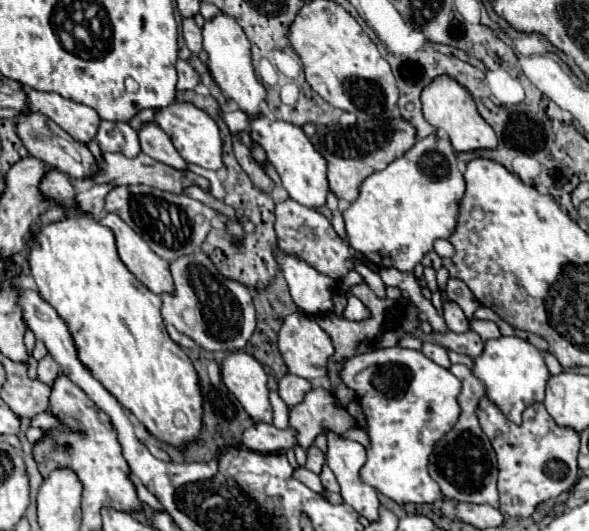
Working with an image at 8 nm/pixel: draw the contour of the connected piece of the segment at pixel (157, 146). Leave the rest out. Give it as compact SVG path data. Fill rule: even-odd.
M142 123L142 127L138 129L138 139L140 139L140 147L146 155L150 155L152 159L166 163L170 167L186 167L186 161L178 155L178 151L174 149L170 137L154 123Z

